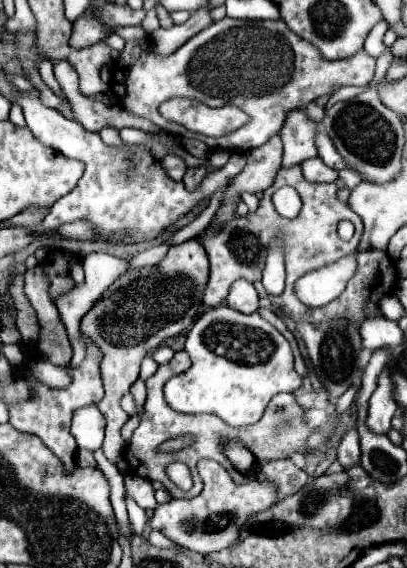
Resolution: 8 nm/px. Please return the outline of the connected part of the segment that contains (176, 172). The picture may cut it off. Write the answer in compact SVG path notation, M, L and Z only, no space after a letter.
M165 156L165 158L161 160L161 166L163 166L163 170L167 172L167 176L173 178L173 180L177 180L177 182L183 178L183 174L185 174L185 170L187 170L187 166L183 164L183 160L177 158L177 156Z

